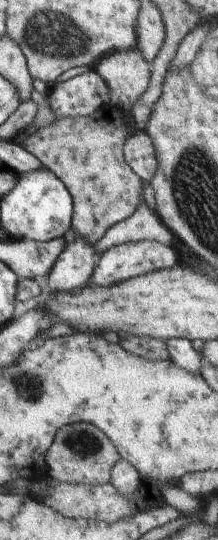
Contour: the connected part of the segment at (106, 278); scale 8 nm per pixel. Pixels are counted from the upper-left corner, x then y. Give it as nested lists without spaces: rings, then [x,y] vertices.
[[[156,240],[129,241],[112,246],[99,256],[93,277],[91,281],[87,281],[85,287],[111,287],[115,283],[177,265],[179,265],[179,257],[171,245],[164,245]]]

